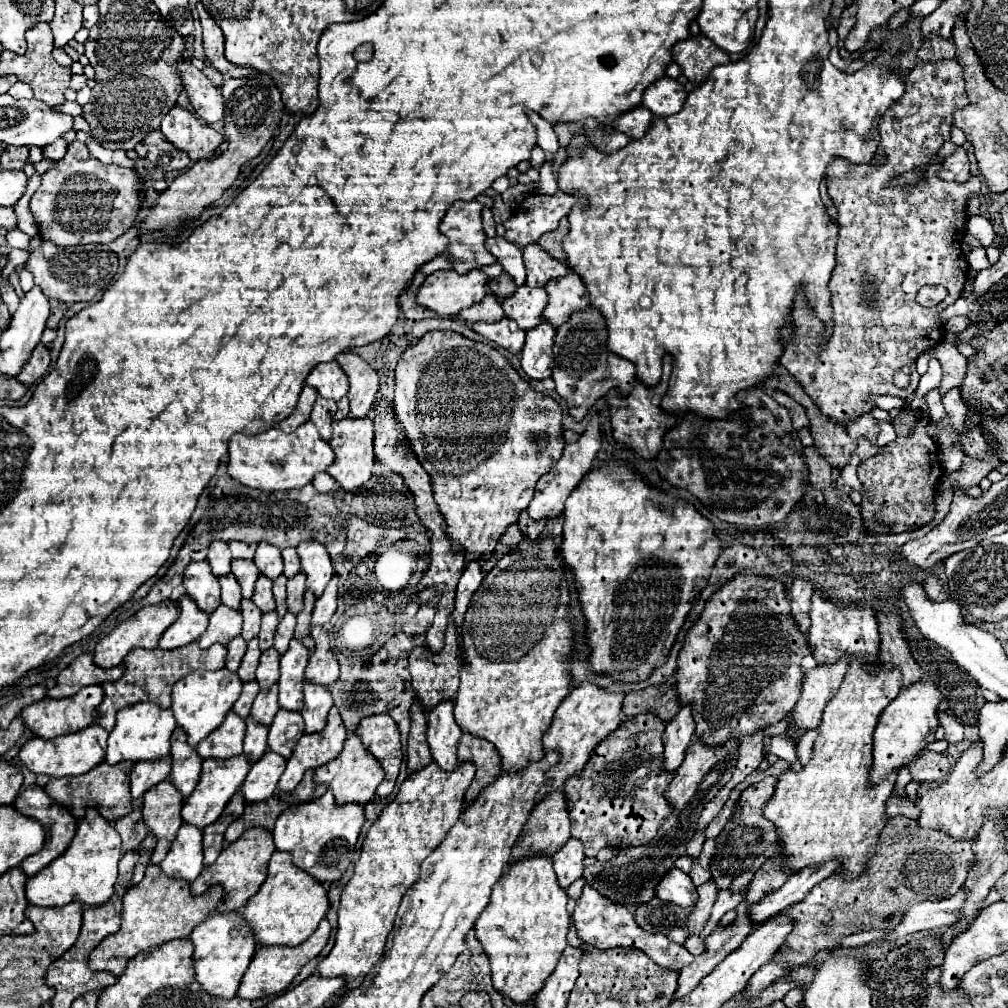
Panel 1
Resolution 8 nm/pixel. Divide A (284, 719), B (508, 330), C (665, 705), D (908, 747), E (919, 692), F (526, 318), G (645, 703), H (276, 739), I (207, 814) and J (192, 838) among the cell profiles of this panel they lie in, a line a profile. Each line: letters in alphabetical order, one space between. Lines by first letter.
A H
B
C G
D E
F
I
J

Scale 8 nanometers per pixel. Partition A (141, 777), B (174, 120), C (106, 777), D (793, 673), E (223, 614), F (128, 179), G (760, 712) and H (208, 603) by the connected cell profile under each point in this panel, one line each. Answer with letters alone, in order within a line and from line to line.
A
B
C
D G
E
F
H

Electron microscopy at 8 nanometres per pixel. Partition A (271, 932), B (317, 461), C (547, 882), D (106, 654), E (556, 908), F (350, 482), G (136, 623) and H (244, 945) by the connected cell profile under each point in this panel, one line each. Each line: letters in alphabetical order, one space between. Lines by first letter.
A
B
C E
D G
F
H

